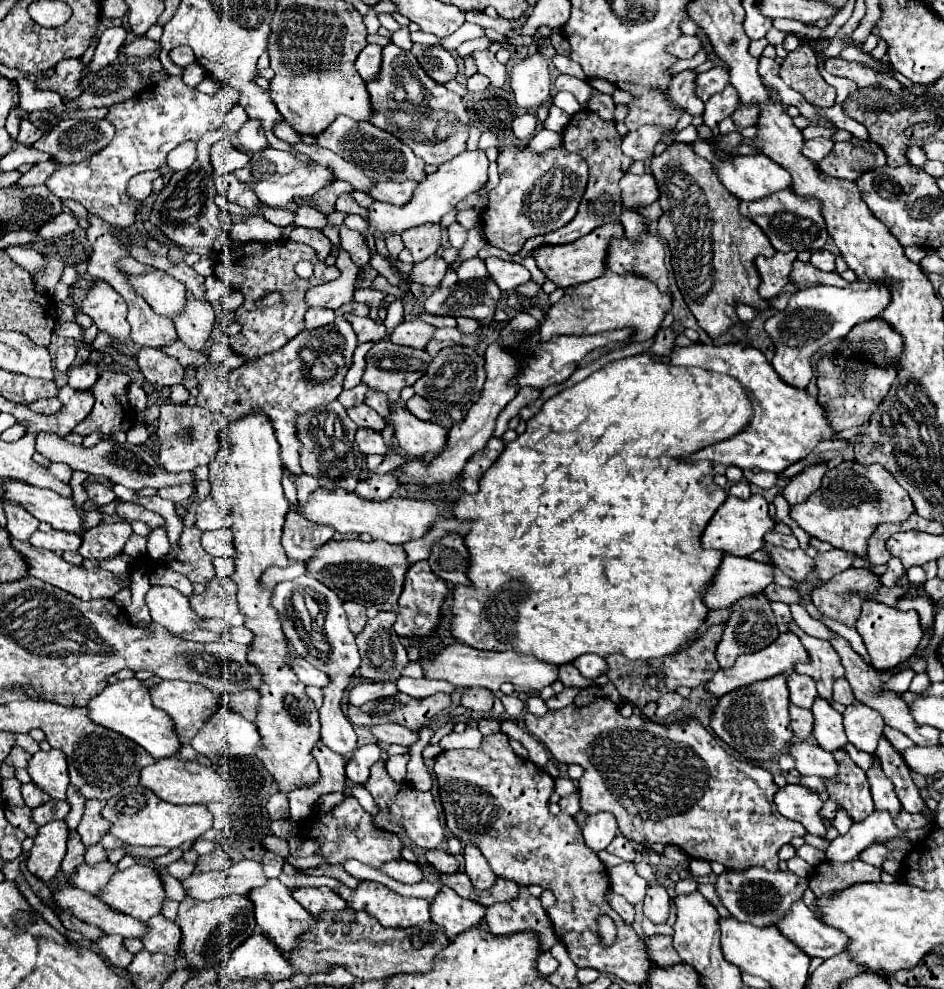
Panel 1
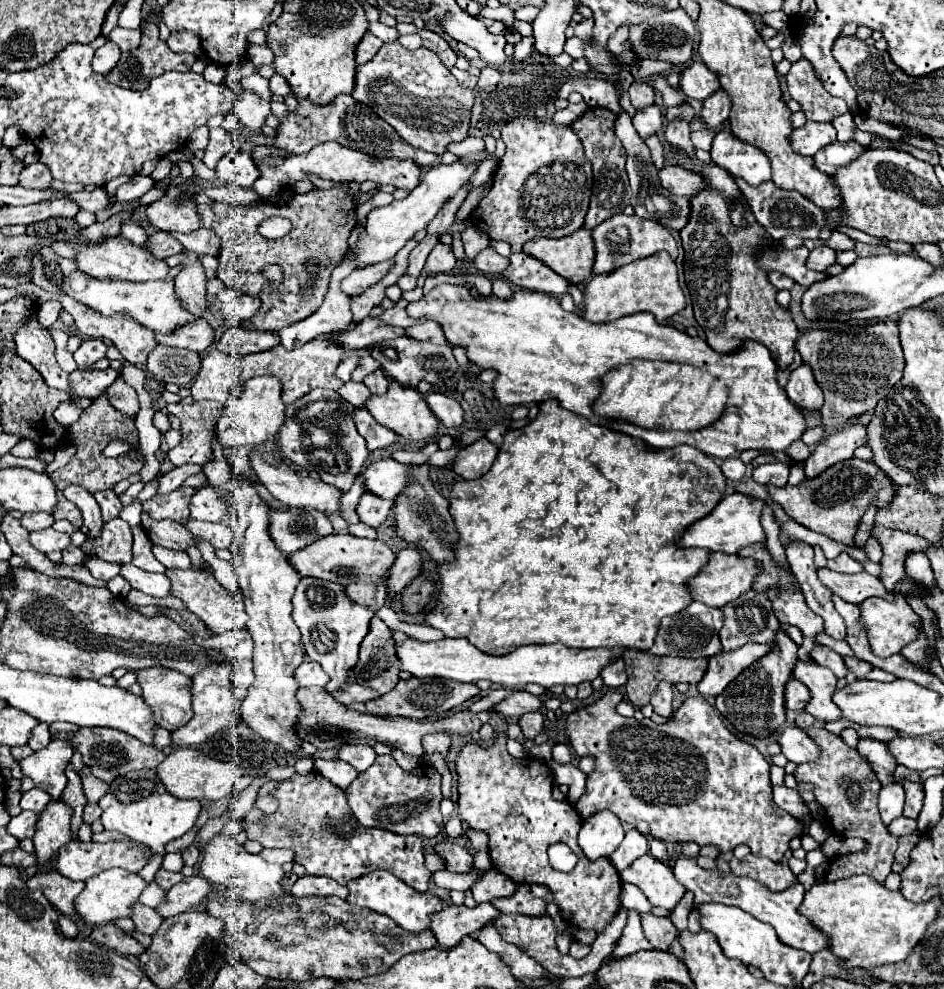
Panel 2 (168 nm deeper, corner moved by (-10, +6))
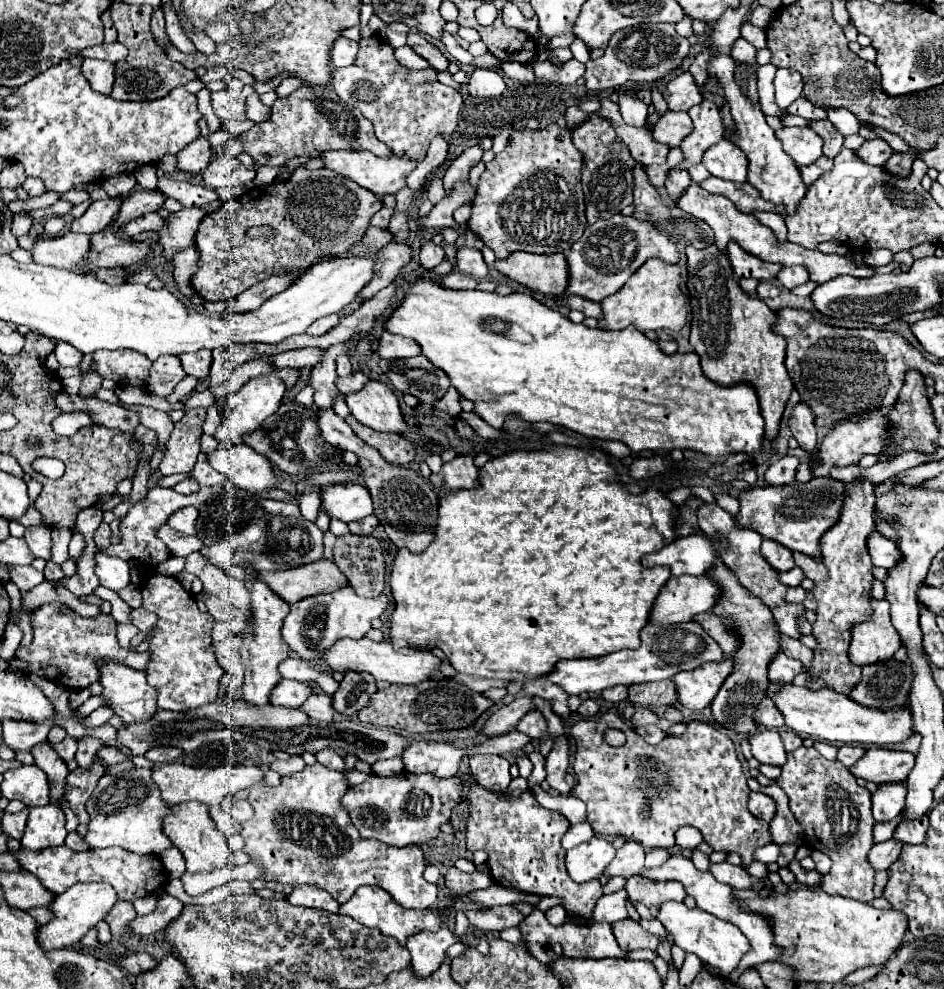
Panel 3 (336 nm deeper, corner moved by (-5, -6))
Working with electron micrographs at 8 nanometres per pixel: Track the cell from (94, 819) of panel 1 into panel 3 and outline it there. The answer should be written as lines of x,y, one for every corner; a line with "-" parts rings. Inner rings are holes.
96,762
90,770
80,770
80,768
76,768
76,770
72,770
72,772
68,774
68,778
66,778
66,782
68,782
66,800
68,800
70,808
74,810
74,814
78,816
80,824
88,824
88,822
90,822
90,816
88,816
88,812
86,812
84,806
86,806
86,802
90,800
90,796
92,796
96,784
98,784
98,780
100,780
100,776
102,776
102,772
104,772
102,768
104,768
104,766

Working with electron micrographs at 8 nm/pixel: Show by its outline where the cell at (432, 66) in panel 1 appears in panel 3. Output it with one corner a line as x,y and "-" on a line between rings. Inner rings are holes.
408,34
408,46
420,54
424,60
430,62
430,66
436,70
436,72
444,72
448,70
448,60
444,58
444,54
434,46
430,44
426,38
418,36
418,34

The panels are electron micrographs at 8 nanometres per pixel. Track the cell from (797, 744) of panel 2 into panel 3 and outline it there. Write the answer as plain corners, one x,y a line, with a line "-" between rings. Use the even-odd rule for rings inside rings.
760,730
756,734
750,734
748,738
752,746
752,754
762,764
770,766
782,766
786,764
786,748
782,744
782,738
778,730

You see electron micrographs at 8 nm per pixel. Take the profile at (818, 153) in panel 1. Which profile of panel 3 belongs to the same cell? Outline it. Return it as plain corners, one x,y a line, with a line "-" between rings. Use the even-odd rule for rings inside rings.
782,128
776,134
778,140
782,140
784,152
796,166
812,164
822,156
822,138
810,128

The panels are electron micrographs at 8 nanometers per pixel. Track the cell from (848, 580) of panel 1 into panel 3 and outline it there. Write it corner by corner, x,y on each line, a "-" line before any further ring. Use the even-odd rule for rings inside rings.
794,552
794,560
796,566
800,566
806,574
806,578
814,580
814,582
822,582
826,580
826,568
822,568
822,562
812,558
812,556
802,556
800,552

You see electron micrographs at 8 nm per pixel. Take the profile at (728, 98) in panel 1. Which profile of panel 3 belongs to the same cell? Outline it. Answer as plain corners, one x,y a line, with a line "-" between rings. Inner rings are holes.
704,98
698,106
692,106
688,110
690,118
694,120
694,130
692,134
682,142
682,152
686,156
686,162
680,164
678,168
688,170
690,166
698,164
704,156
704,152
722,140
722,118
720,118
720,108
714,100

